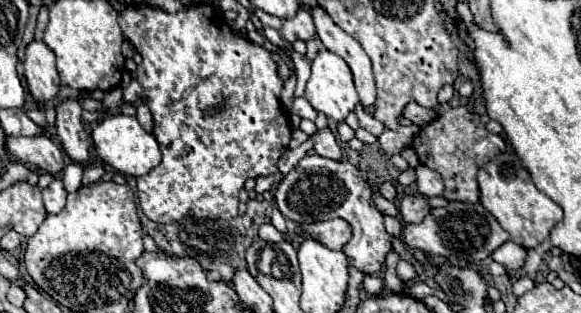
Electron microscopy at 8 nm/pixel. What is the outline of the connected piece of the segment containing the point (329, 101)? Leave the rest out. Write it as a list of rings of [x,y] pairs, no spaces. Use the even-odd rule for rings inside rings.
[[[320,51],[312,61],[312,75],[306,83],[306,99],[312,107],[336,121],[344,121],[358,103],[352,71],[346,61],[332,53]]]

